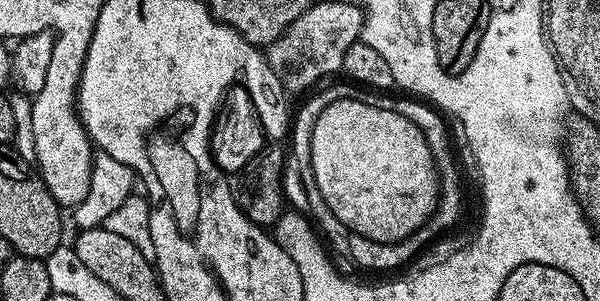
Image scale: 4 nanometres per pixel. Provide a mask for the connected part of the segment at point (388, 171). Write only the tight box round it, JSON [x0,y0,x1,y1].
[315,97,439,243]

